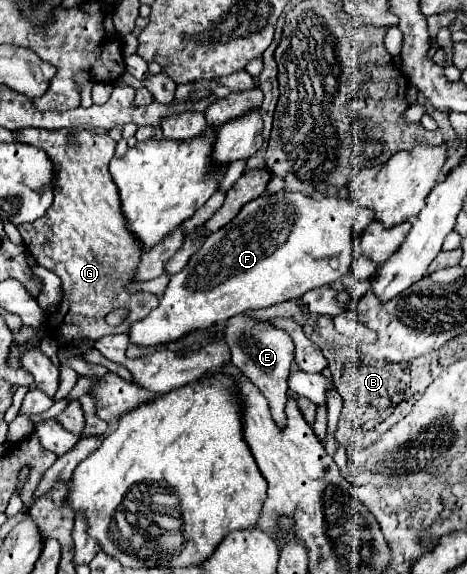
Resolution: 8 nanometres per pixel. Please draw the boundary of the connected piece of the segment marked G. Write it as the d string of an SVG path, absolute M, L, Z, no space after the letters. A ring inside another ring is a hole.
M23 128L23 130L19 130L19 140L27 142L31 146L43 148L47 152L47 156L55 162L53 206L47 210L47 214L43 218L39 218L31 224L17 226L23 236L23 244L25 244L27 252L37 260L37 264L55 272L61 278L63 300L59 302L57 310L45 318L43 328L45 328L47 336L51 336L53 340L61 340L63 344L69 346L71 342L81 342L81 340L97 342L99 338L103 338L107 334L129 332L129 326L133 322L143 320L153 308L157 308L157 296L139 298L139 296L133 296L127 292L127 286L137 282L135 272L137 272L141 256L145 254L145 248L141 246L141 240L133 232L129 232L127 218L123 218L123 210L121 210L119 190L109 174L109 162L115 154L117 142L105 130L89 130L89 128L79 128L79 130L73 130L73 128L61 128L61 130ZM139 300L145 300L145 304L141 306ZM123 306L129 310L127 320L115 328L109 326L105 322L105 316L111 310L123 308Z

